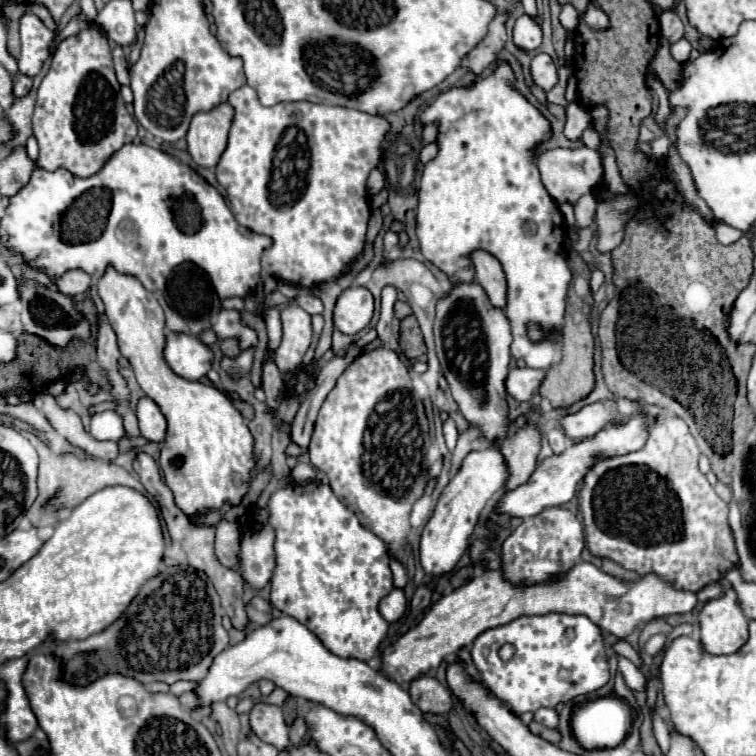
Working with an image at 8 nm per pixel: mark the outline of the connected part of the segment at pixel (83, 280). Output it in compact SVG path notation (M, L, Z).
M67 270L65 274L61 274L61 278L55 278L55 286L59 288L59 292L69 294L69 296L77 296L83 294L91 284L91 276L85 274L83 270Z

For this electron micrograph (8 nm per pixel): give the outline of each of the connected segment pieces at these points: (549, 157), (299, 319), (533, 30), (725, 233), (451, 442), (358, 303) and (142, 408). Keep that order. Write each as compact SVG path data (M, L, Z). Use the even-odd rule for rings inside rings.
M579 146L573 150L565 150L565 148L547 150L537 156L537 168L541 172L543 186L547 188L547 192L557 204L563 204L563 202L575 204L579 196L589 194L591 188L603 178L603 164L601 164L599 152L587 146Z
M289 304L285 310L281 310L283 320L283 342L275 352L275 364L279 372L291 372L305 356L305 352L311 346L313 328L311 328L311 316L299 308L297 304Z
M527 14L521 16L515 22L515 28L513 28L513 42L523 52L531 52L531 50L539 48L539 44L541 44L541 26L533 18L529 18Z
M716 222L714 224L714 228L716 231L717 239L719 242L721 242L721 244L724 245L729 245L737 241L739 238L747 235L746 232L742 232L720 222Z
M447 418L443 422L443 436L445 436L445 442L447 442L447 448L449 452L455 448L455 442L457 442L457 428L455 428L455 422L453 418Z
M347 288L337 300L337 316L333 312L335 328L343 334L361 332L373 316L373 296L367 288Z
M143 396L139 402L137 402L137 408L135 408L135 416L139 420L139 430L141 434L151 440L151 442L163 442L165 438L165 430L167 430L167 420L165 416L161 414L159 406Z

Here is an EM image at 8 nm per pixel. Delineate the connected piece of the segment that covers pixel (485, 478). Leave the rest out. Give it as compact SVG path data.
M491 442L485 450L473 450L465 456L461 468L443 488L435 512L421 534L421 566L429 576L447 574L455 568L455 564L469 546L469 536L477 524L479 512L489 500L493 500L501 490L505 490L507 480L509 468L497 442Z

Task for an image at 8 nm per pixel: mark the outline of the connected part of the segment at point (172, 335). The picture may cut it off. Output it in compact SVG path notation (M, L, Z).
M169 330L165 360L179 376L187 380L199 380L211 370L213 350L199 336Z

